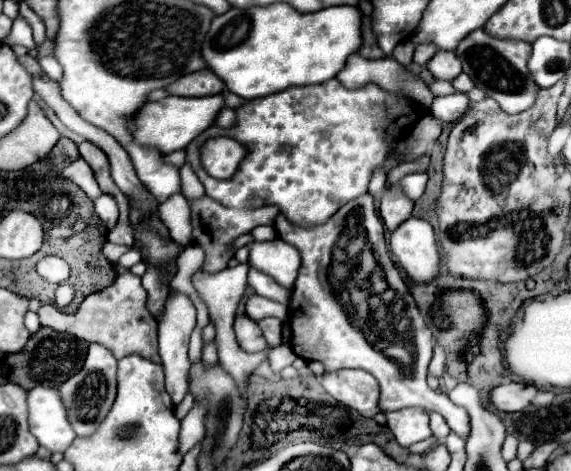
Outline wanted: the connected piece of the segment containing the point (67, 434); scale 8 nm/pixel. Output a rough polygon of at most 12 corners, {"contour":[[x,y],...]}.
{"contour":[[55,388],[27,394],[29,428],[49,452],[65,452],[75,432]]}

